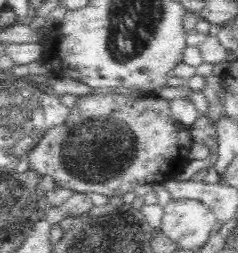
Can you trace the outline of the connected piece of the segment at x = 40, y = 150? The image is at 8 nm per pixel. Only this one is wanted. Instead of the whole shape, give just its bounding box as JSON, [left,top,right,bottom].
[22,91,193,196]

